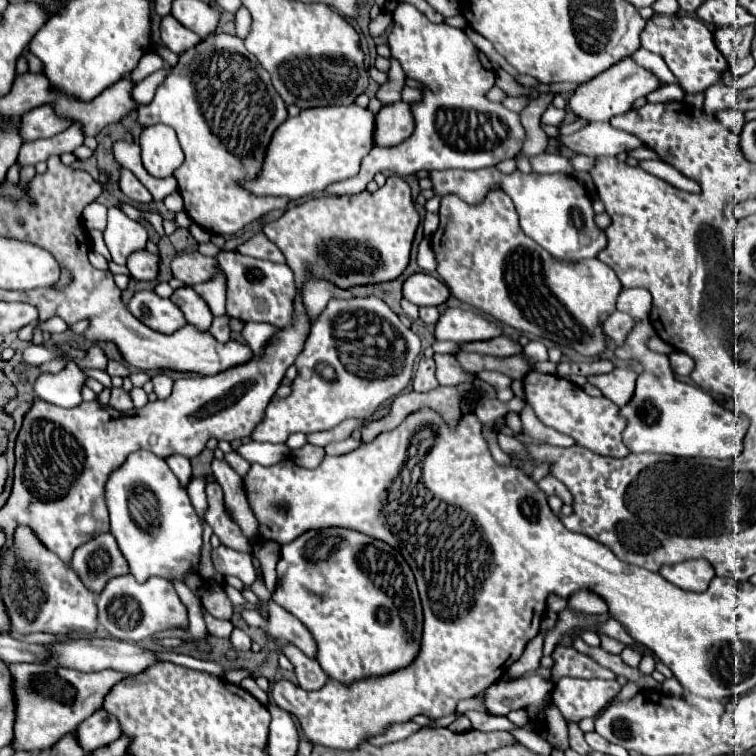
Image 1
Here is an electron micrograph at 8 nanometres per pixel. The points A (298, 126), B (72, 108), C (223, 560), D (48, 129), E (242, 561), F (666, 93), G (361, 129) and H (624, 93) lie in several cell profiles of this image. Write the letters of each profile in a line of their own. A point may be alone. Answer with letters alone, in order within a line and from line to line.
A G
B
C E
D
F
H

